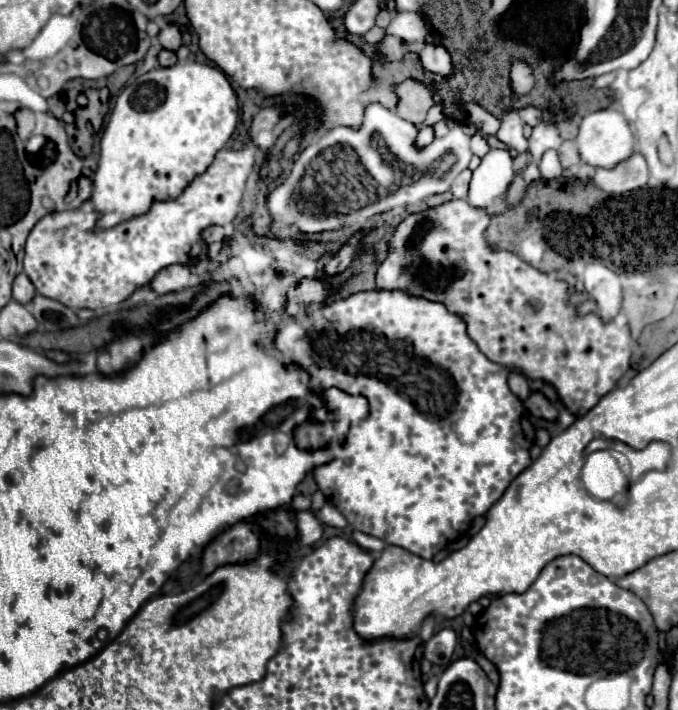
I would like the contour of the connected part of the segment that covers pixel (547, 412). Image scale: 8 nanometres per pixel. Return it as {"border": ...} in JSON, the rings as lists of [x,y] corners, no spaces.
{"border":[[[534,392],[524,404],[538,418],[544,418],[544,420],[550,420],[550,422],[556,422],[558,420],[556,408],[552,404],[548,404],[548,400],[540,392]]]}

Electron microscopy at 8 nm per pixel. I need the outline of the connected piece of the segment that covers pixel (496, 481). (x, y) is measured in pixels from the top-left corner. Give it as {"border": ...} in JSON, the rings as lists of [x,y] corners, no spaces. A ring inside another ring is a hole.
{"border":[[[381,289],[358,292],[344,300],[324,304],[322,308],[316,308],[300,318],[284,322],[284,326],[280,326],[276,334],[276,350],[280,350],[284,362],[300,362],[304,366],[304,370],[310,374],[310,390],[320,392],[328,386],[336,386],[344,392],[364,394],[368,398],[370,416],[348,430],[346,444],[340,448],[338,458],[330,464],[318,466],[314,470],[314,478],[328,502],[344,514],[352,528],[376,536],[386,544],[404,546],[406,550],[412,550],[412,554],[420,554],[422,558],[434,558],[442,548],[446,548],[450,542],[454,542],[469,530],[474,518],[484,516],[490,510],[490,506],[502,498],[508,484],[530,464],[528,450],[534,444],[534,426],[524,412],[522,402],[508,388],[508,370],[504,370],[504,366],[496,366],[494,362],[490,362],[468,338],[464,320],[456,318],[454,314],[448,314],[448,310],[444,310],[444,306],[436,306],[436,302],[424,302],[424,298],[408,298],[408,294]]]}

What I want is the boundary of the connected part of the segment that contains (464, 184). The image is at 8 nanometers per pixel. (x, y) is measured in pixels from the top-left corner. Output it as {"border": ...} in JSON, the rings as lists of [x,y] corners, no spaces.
{"border":[[[464,170],[464,172],[460,172],[460,174],[456,176],[456,180],[452,182],[450,192],[452,192],[456,198],[466,198],[466,194],[468,194],[468,182],[470,182],[470,176],[472,176],[472,172],[470,172],[470,170]]]}

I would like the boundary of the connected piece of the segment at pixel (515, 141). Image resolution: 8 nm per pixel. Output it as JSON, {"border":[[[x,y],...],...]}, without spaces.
{"border":[[[508,112],[502,120],[502,126],[496,134],[496,138],[508,146],[512,146],[518,154],[528,154],[528,142],[522,134],[522,126],[524,122],[520,120],[518,112]]]}

